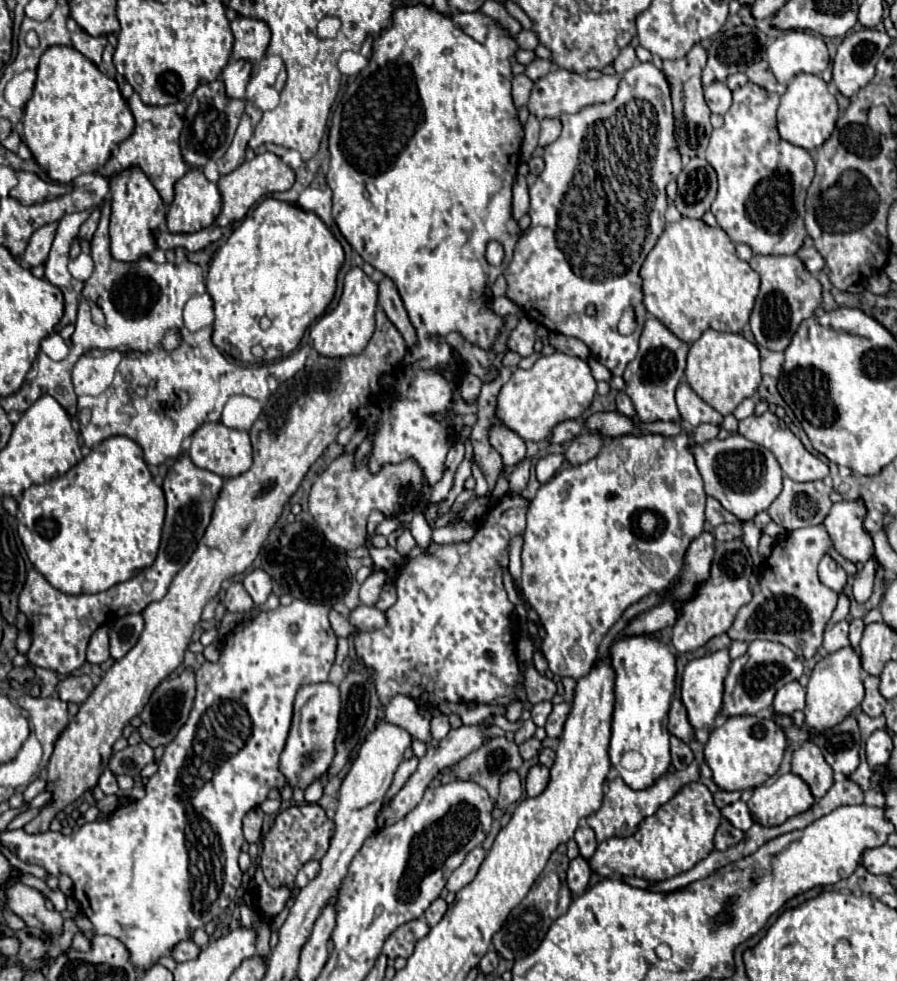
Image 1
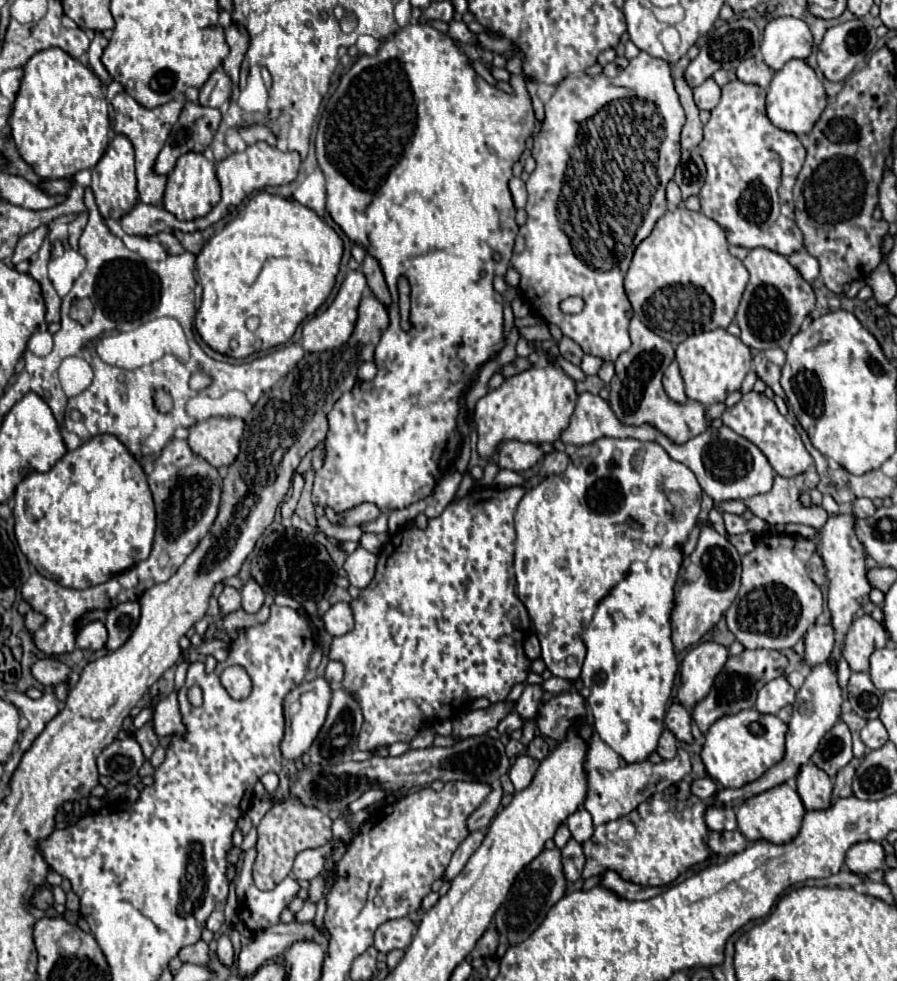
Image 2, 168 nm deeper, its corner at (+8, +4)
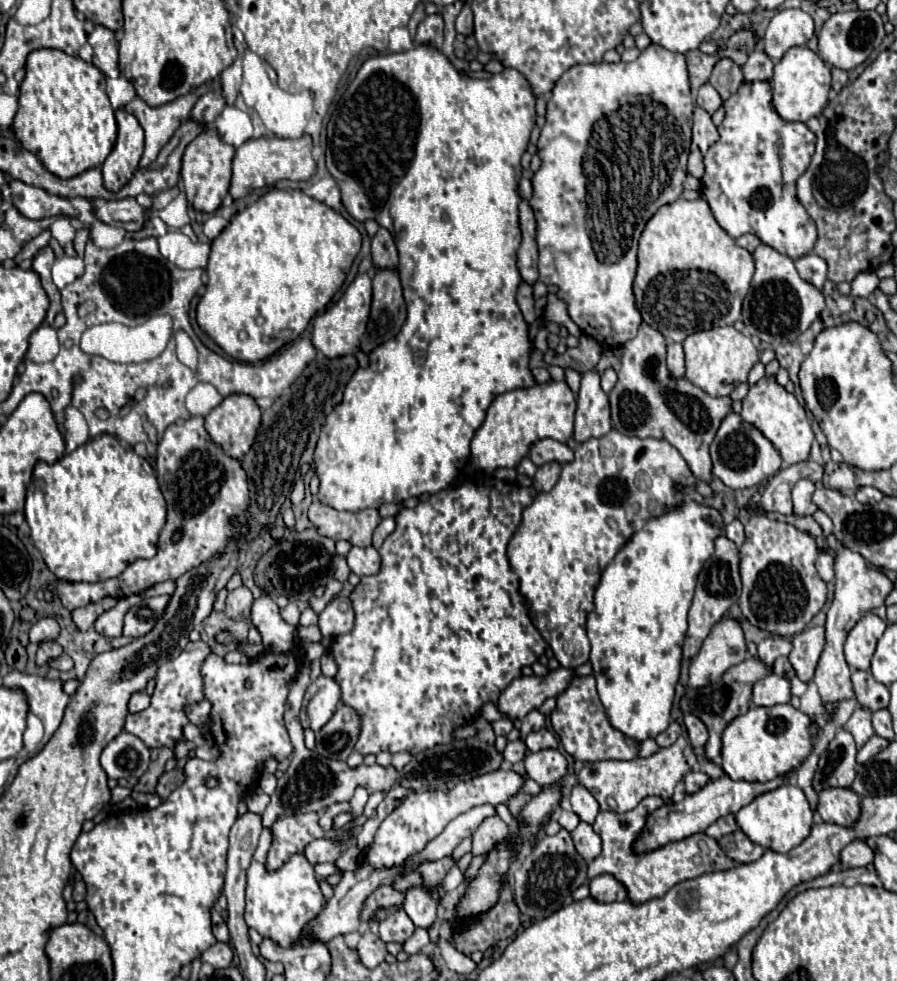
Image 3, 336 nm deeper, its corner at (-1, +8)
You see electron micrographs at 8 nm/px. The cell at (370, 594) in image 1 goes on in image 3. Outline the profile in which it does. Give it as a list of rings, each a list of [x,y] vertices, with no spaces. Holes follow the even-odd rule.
[[[352,546],[346,558],[348,558],[350,570],[358,576],[370,576],[380,570],[380,554],[374,546],[368,546],[368,548]]]

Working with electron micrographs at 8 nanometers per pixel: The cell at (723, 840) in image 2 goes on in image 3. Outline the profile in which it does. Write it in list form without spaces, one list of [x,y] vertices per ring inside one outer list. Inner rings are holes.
[[[742,830],[726,834],[724,838],[718,840],[718,844],[724,850],[724,854],[728,858],[732,858],[734,862],[738,862],[738,864],[754,862],[754,860],[758,860],[764,854],[764,848],[754,844],[754,842],[750,842],[748,836]]]

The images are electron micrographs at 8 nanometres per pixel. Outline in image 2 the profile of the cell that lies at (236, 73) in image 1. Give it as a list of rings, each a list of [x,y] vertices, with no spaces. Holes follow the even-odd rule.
[[[219,68],[201,86],[201,90],[199,90],[199,104],[219,108],[221,104],[225,104],[231,98],[231,92],[233,92],[231,78],[229,78],[229,74],[223,68]]]

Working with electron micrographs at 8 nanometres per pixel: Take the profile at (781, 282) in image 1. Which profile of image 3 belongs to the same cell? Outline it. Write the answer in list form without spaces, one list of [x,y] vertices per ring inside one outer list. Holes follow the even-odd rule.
[[[760,244],[754,250],[754,262],[756,272],[742,304],[744,328],[748,334],[774,346],[780,342],[794,342],[824,310],[824,296],[818,288],[800,278],[792,258],[766,244]]]

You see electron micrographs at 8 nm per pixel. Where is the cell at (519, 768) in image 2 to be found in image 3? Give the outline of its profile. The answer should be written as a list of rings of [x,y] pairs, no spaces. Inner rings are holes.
[[[558,748],[552,750],[540,750],[540,752],[530,752],[524,760],[526,772],[532,780],[536,780],[540,786],[552,786],[556,784],[568,768],[568,762],[564,754]]]

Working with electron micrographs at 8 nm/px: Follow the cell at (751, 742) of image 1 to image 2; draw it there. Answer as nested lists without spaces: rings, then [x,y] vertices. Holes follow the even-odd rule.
[[[741,710],[733,716],[723,716],[707,730],[707,738],[701,750],[701,760],[707,774],[723,788],[741,788],[747,782],[757,780],[765,770],[777,764],[785,752],[787,724],[777,716],[761,714],[757,710]]]

